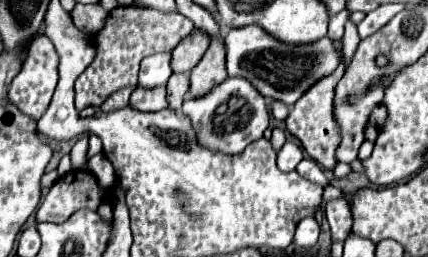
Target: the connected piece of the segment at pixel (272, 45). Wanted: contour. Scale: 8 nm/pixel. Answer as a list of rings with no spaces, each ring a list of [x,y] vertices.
[[[257,25],[231,29],[225,35],[225,51],[229,77],[249,79],[249,83],[253,83],[261,95],[279,99],[285,105],[293,105],[317,79],[335,71],[339,63],[339,53],[333,49],[329,37],[323,37],[313,45],[287,45],[273,39]]]

